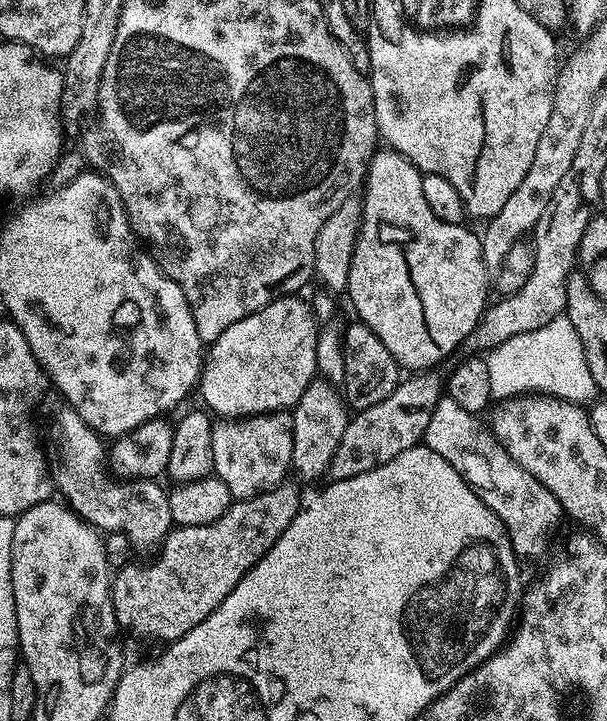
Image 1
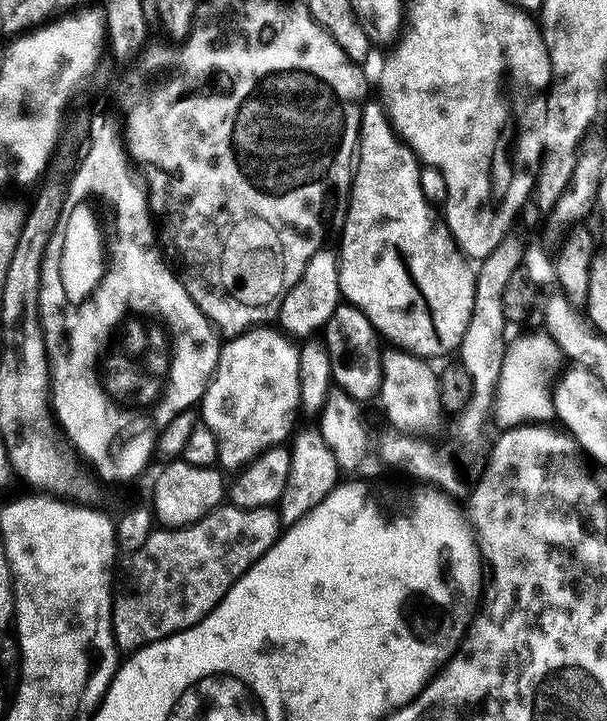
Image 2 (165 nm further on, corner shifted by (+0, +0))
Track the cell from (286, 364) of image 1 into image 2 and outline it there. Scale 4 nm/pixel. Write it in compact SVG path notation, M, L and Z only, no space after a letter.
M257 326L223 341L216 375L209 380L206 398L198 405L203 423L216 433L218 461L225 469L247 466L265 450L289 439L288 423L298 412L298 348L273 328Z

